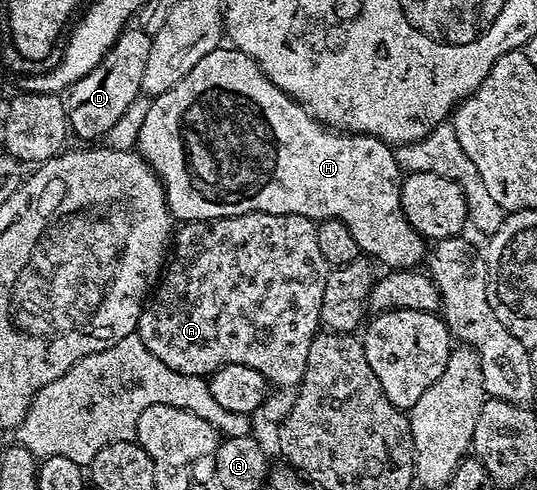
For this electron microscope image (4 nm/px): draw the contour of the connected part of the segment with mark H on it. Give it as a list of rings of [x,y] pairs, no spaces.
[[[213,49],[176,87],[153,98],[144,123],[140,123],[136,149],[161,181],[175,222],[215,221],[249,213],[300,215],[315,223],[336,219],[352,231],[359,250],[367,258],[378,257],[387,270],[413,269],[421,266],[427,256],[427,242],[404,219],[400,207],[404,174],[398,167],[395,150],[379,137],[335,131],[322,125],[272,84],[256,62],[239,49]]]

